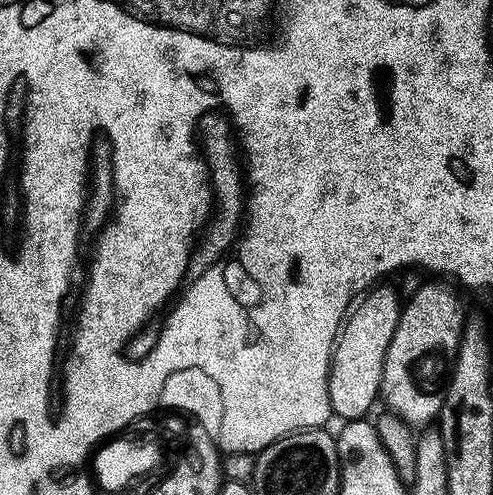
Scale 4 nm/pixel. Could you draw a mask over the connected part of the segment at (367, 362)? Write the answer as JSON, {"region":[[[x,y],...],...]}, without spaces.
{"region":[[[373,286],[353,302],[332,347],[328,392],[332,415],[340,421],[365,418],[367,411],[378,403],[386,349],[390,349],[390,337],[394,337],[402,306],[402,299],[396,296],[394,288],[380,286]]]}

